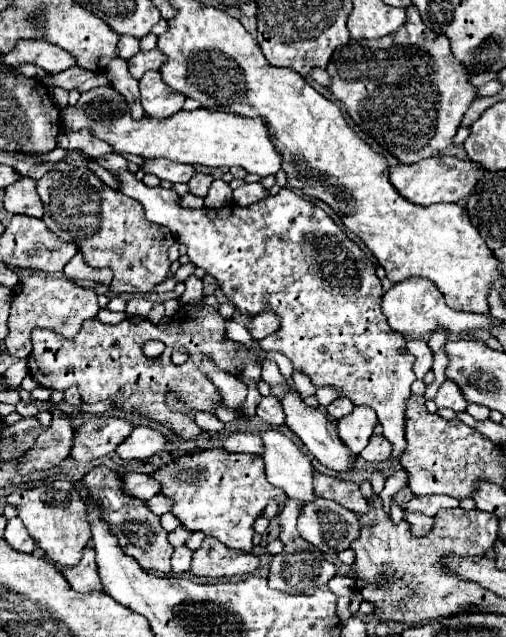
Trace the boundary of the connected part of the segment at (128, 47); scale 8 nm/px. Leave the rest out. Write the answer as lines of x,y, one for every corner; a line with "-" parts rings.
123,36
121,40
119,40
119,56
123,56
123,58
131,58
131,56
135,56
139,52
139,38
131,38
131,36

